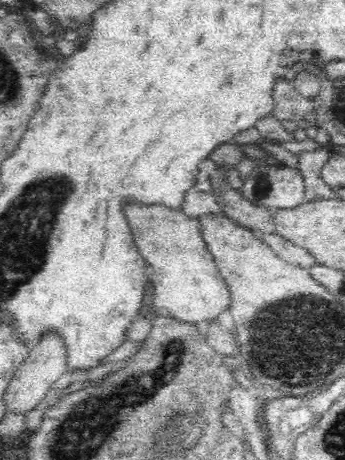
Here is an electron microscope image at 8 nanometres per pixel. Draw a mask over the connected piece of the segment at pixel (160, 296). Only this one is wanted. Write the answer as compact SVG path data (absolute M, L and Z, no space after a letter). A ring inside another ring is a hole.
M128 206L126 210L136 244L140 248L140 254L148 258L150 270L152 270L152 282L154 285L153 306L156 313L162 312L177 321L188 323L189 325L200 326L204 329L208 324L217 322L218 316L229 310L231 305L231 292L224 277L219 274L217 266L213 261L213 256L207 251L205 242L200 236L198 221L189 219L182 210L176 211L168 209L166 206Z

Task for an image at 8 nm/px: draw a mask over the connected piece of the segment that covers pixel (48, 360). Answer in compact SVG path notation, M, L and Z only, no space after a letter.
M53 336L48 337L47 340L30 350L24 356L24 360L18 364L18 368L14 370L10 382L6 384L6 390L2 394L5 415L10 414L12 416L14 414L24 419L35 406L43 401L51 383L64 374L62 366L64 366L64 348L61 348L60 341L55 340Z

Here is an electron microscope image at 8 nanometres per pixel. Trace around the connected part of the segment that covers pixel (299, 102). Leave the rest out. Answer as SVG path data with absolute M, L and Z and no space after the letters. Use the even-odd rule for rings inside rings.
M284 79L278 80L273 86L273 102L276 107L273 109L272 116L278 120L298 121L309 127L317 125L315 104L303 97L294 88L292 82Z

